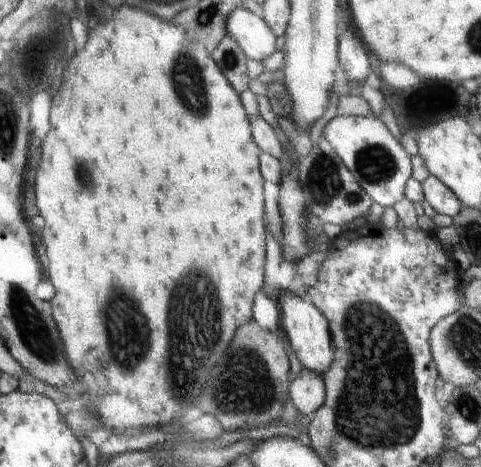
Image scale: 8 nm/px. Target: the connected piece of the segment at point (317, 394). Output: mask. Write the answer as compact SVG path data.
M298 367L294 384L290 387L290 404L304 416L316 412L325 399L325 384L316 372Z

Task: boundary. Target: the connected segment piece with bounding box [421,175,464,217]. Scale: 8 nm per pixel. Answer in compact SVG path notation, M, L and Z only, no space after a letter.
M429 175L421 185L426 201L436 213L454 217L462 210L461 199L438 177Z

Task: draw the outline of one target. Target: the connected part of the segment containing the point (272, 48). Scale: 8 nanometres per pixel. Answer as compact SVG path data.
M238 7L228 18L228 34L241 45L246 56L264 62L276 52L276 35L262 17L252 11Z

